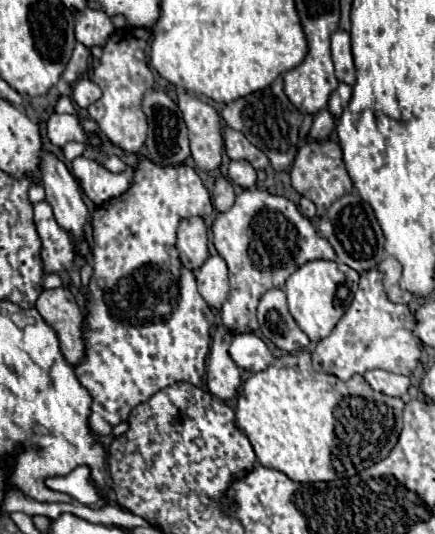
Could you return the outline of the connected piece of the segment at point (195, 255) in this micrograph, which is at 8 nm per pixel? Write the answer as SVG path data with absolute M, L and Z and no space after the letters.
M190 217L180 221L176 247L180 251L180 261L186 269L194 271L204 265L204 261L208 259L208 235L202 217Z

